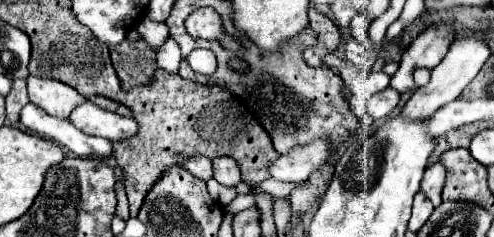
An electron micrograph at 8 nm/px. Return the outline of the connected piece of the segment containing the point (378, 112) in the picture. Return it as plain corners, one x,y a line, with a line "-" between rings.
386,88
382,92
378,92
372,102
370,102
370,108
368,108
368,114
374,118
374,120
384,120
386,116
390,116
396,106
400,102
400,94
394,90
394,88

